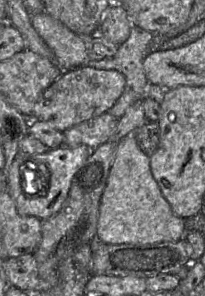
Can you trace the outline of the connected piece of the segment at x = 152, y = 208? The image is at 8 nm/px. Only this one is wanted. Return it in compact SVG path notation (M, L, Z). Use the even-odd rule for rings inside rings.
M134 134L123 137L101 197L97 238L105 244L143 245L179 241L185 234L185 219L176 216L163 197L151 172L150 157L139 148Z

